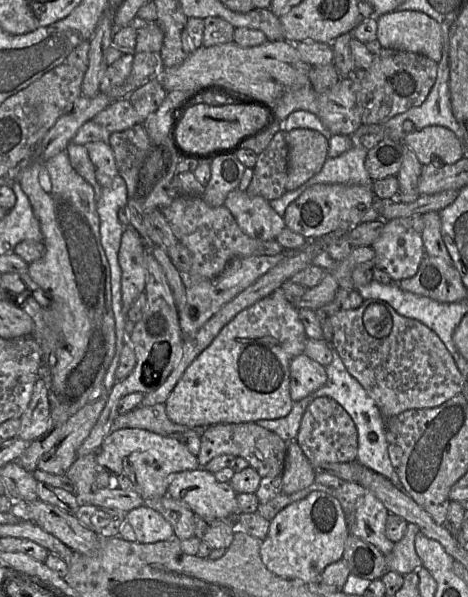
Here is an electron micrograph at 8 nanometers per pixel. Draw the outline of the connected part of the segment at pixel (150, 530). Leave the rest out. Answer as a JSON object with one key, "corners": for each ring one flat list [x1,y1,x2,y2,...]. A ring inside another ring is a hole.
{"corners":[[146,504,127,512,126,521,132,526,139,543,166,541,174,536,171,524]]}

